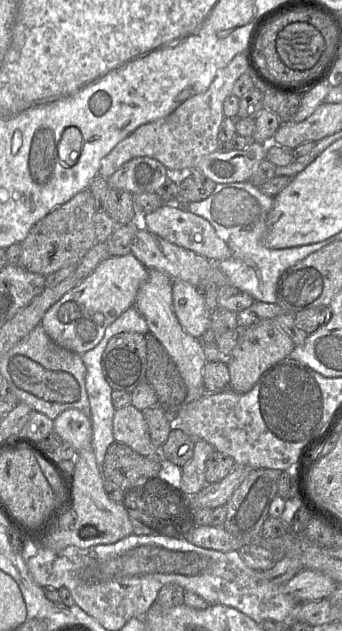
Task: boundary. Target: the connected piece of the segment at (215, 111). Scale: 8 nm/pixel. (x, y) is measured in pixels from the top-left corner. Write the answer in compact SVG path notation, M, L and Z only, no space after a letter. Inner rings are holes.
M245 52L239 53L236 56L234 56L234 58L228 63L228 65L222 69L220 69L213 82L211 83L210 87L208 88L208 90L202 94L197 94L194 95L192 97L190 97L189 99L187 99L186 101L184 101L176 110L174 110L171 114L169 114L168 116L165 116L161 119L158 119L156 121L153 122L149 122L149 123L145 123L141 126L139 126L136 130L134 130L130 135L128 135L126 138L124 138L122 141L120 141L112 150L109 154L107 154L100 163L100 168L99 168L99 175L102 176L105 179L109 179L124 163L128 162L129 160L136 158L136 157L151 157L153 159L156 159L157 161L161 162L167 169L171 169L171 170L191 170L191 169L195 169L196 165L200 162L200 160L205 157L206 155L213 153L215 151L217 151L218 149L218 132L219 132L219 128L220 125L222 123L222 121L224 120L225 116L223 113L223 103L225 101L225 99L230 96L232 94L232 89L233 89L233 85L236 82L236 80L243 75L244 73L246 73L247 71L250 71L250 73L254 73L253 71L253 67L252 67L252 63L249 59L249 56L245 55Z

